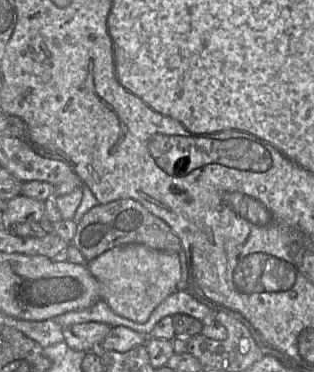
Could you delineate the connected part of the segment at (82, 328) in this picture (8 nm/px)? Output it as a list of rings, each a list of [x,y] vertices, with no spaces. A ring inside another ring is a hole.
[[[87,322],[62,327],[64,341],[76,351],[99,350],[111,330],[111,326],[101,322]]]

